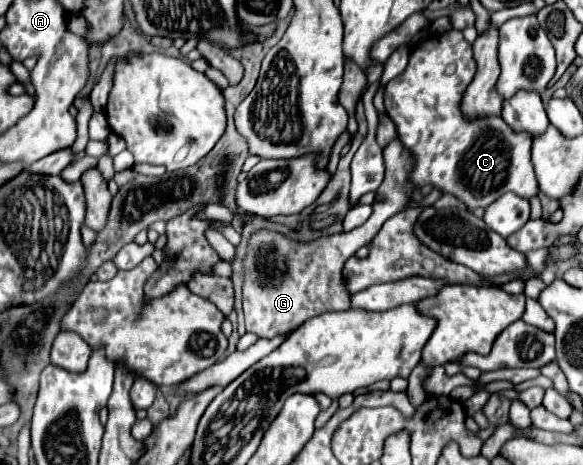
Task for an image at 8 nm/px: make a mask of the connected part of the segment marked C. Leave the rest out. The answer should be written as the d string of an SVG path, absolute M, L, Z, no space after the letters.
M450 30L438 38L428 40L420 48L412 50L410 62L406 70L396 76L396 80L386 84L386 94L384 94L384 106L390 118L394 120L398 128L398 138L400 142L412 150L416 158L416 166L410 174L412 182L420 188L424 184L434 184L436 188L442 188L446 194L454 194L462 202L466 202L468 210L482 206L486 208L492 204L496 198L500 198L506 192L514 192L526 200L532 196L538 196L538 184L530 160L530 148L532 148L532 138L528 134L516 134L508 124L504 124L502 118L486 118L486 120L464 120L460 116L460 100L474 78L476 72L476 62L472 60L472 46L464 40L460 30Z

